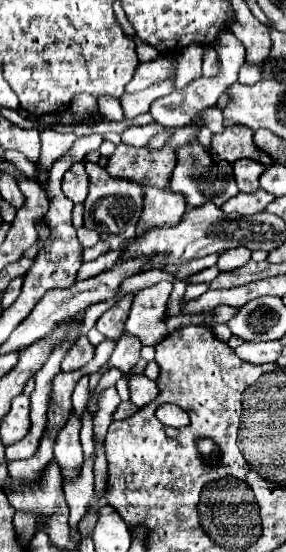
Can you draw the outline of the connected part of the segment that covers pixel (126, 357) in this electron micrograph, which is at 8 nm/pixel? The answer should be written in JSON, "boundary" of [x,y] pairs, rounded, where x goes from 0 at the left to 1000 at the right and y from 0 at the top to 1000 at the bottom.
{"boundary":[[[434,601],[427,612],[413,616],[413,623],[406,623],[406,630],[399,630],[399,638],[392,638],[374,658],[357,663],[343,674],[332,674],[311,683],[315,719],[343,697],[357,678],[381,667],[413,667],[413,670],[427,670],[434,678],[455,674],[455,670],[469,667],[469,659],[490,652],[490,630],[497,630],[490,616],[483,616],[476,609]]]}

